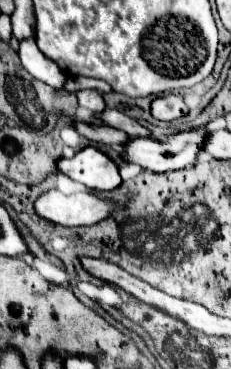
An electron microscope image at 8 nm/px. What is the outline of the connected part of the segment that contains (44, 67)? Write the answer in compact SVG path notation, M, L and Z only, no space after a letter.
M34 38L19 42L18 56L22 65L28 69L28 73L32 73L36 79L40 79L52 87L64 85L66 73L38 49Z

